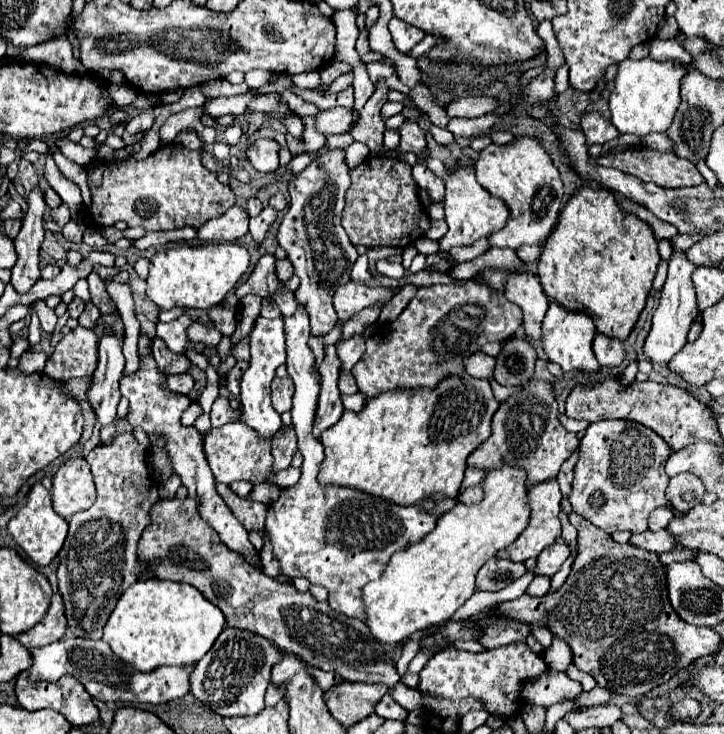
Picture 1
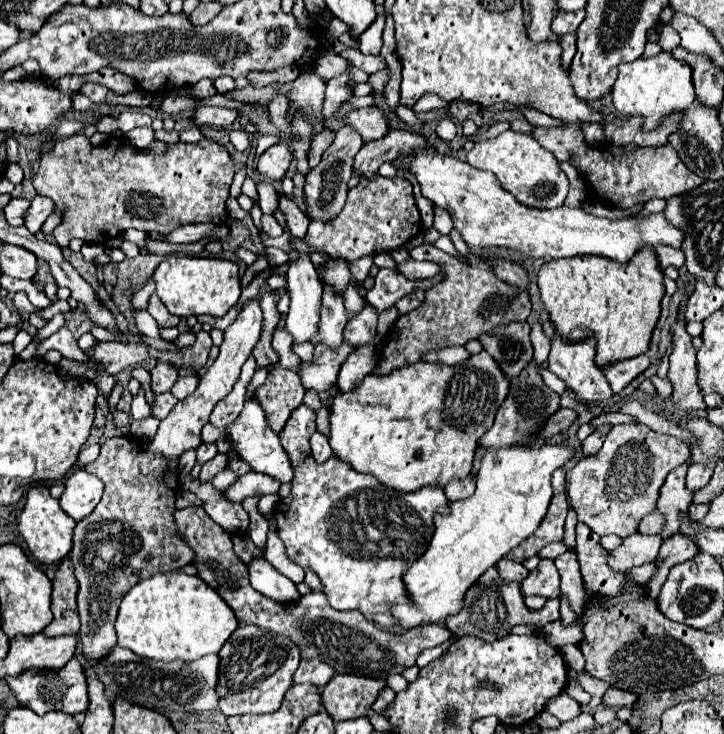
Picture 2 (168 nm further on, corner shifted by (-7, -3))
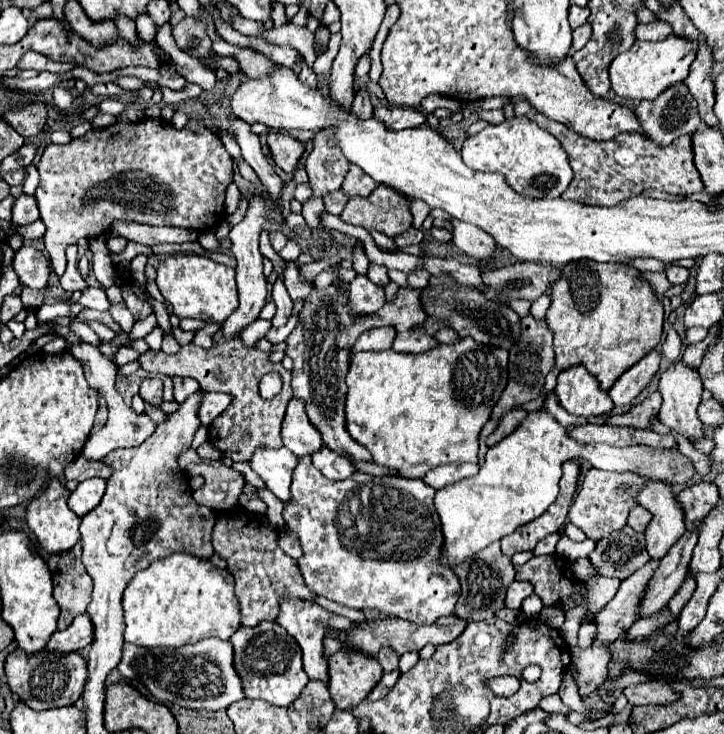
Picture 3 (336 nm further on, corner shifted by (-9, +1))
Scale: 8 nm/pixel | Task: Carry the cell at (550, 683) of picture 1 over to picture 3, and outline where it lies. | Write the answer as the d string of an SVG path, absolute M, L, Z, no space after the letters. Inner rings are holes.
M553 694L553 696L547 696L547 698L543 698L543 702L541 702L541 708L545 710L545 712L551 712L551 714L569 714L571 710L561 702L561 698L557 696L557 694Z

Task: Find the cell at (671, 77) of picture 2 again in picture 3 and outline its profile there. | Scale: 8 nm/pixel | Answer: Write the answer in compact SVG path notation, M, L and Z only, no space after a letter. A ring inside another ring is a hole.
M671 34L669 38L659 40L659 42L637 40L629 52L619 54L611 62L611 68L609 68L611 88L621 98L657 100L661 96L661 92L665 92L667 88L685 82L685 78L689 76L689 68L695 60L695 54L697 54L695 42L687 42L685 38L679 38L675 34Z

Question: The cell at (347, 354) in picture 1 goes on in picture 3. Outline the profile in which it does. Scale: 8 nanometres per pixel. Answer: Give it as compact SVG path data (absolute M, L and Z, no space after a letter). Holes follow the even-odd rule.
M357 276L349 284L349 306L353 316L375 314L377 310L383 308L383 304L385 304L383 288L369 282L367 276Z

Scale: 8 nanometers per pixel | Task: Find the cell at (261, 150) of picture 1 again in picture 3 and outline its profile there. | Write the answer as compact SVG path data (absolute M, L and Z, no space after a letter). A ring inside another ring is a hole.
M271 132L269 138L267 138L267 144L269 144L269 150L271 150L273 162L283 172L293 172L297 168L299 158L305 152L305 146L299 140L291 138L291 136L285 136L285 134L273 134Z

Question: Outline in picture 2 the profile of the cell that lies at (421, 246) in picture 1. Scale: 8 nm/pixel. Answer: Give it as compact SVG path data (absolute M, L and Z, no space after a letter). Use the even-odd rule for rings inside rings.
M423 244L423 246L411 248L409 256L413 260L437 262L441 266L441 274L445 274L447 278L455 276L455 280L441 280L439 284L431 286L429 290L425 290L425 300L423 300L417 310L399 316L399 320L395 322L395 332L391 328L391 332L387 334L387 342L385 342L381 360L379 360L377 368L375 368L375 374L389 374L395 368L403 368L407 364L415 364L415 362L421 360L421 354L425 354L429 350L437 350L437 348L445 348L445 346L463 346L465 342L477 338L481 332L493 330L497 324L507 324L511 320L519 320L519 322L527 320L527 316L531 312L529 294L521 294L521 290L517 290L515 286L509 286L507 282L501 282L501 278L497 278L491 270L469 266L467 262L437 250L433 244Z

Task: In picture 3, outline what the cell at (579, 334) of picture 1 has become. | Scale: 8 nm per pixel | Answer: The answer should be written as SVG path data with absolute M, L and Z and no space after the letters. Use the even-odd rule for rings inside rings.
M575 364L557 376L555 394L573 416L599 416L613 410L613 402L583 364Z

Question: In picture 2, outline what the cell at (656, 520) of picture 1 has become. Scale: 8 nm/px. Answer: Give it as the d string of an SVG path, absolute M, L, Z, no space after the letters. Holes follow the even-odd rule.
M653 512L653 514L647 514L645 518L641 518L639 522L639 532L641 534L659 534L659 530L663 528L663 516L659 512Z

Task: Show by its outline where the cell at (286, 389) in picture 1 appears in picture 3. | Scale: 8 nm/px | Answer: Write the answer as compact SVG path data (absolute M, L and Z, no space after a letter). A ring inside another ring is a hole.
M241 338L225 340L209 350L197 344L185 344L177 354L165 354L163 350L147 350L137 358L141 368L149 374L167 374L167 376L191 376L201 384L201 390L215 390L233 394L235 402L225 410L209 428L209 442L221 450L223 456L229 456L233 462L251 460L251 454L257 446L273 446L281 448L281 422L285 418L285 410L289 400L293 398L291 390L291 372L283 368L281 362L269 362L265 352L259 350L243 350ZM279 372L283 376L283 390L271 400L263 400L259 396L259 382L265 374Z

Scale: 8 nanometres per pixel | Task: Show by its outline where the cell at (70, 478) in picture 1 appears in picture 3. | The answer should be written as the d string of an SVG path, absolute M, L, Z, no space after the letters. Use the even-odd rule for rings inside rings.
M89 478L77 484L77 488L69 496L69 508L81 518L91 512L105 494L105 480L103 478Z

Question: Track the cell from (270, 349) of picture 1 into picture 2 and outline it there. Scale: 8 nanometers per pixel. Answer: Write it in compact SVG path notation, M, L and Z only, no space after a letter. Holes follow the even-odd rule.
M255 398L247 400L241 416L227 428L227 440L231 442L231 446L235 448L235 452L245 462L249 462L249 466L251 466L253 472L261 472L265 476L271 476L279 484L287 484L287 482L293 480L293 466L291 466L291 462L287 458L287 452L279 444L279 436L267 426L265 412L261 410L261 406L257 404Z

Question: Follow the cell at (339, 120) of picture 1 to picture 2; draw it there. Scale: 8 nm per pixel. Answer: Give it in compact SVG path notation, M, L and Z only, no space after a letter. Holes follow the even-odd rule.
M377 106L371 108L361 108L361 110L353 110L345 116L345 124L353 126L363 140L379 140L389 132L389 120L385 116L385 112Z

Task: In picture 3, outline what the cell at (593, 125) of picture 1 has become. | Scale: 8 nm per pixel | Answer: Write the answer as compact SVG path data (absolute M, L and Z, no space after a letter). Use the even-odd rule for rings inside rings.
M685 84L671 86L655 102L641 102L637 118L643 132L659 146L667 146L701 126L697 102Z

